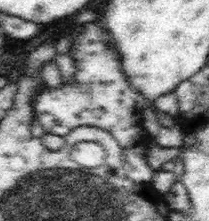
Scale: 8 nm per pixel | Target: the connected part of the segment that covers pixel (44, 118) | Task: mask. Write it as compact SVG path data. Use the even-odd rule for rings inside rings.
M100 20L76 25L71 29L71 38L74 45L68 55L74 60L77 69L75 83L63 83L59 88L43 85L33 99L36 118L46 132L53 132L60 137L65 137L80 126L97 127L111 133L122 149L127 177L148 185L154 170L146 164L144 152L150 143L154 144L154 140L144 126L142 111L154 107L154 101L148 101L127 82L121 70L121 55L111 45L109 33Z

